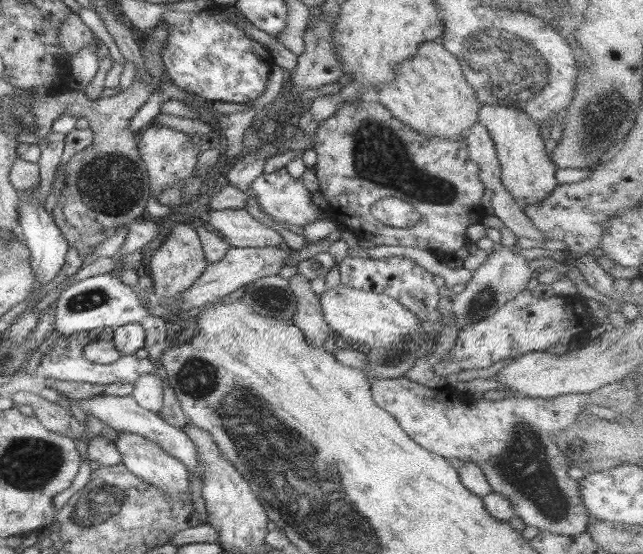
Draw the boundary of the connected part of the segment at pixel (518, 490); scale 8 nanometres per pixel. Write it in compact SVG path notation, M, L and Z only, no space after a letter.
M332 348L330 353L340 363L358 368L360 372L364 371L366 380L370 381L375 403L388 411L404 429L404 432L416 441L417 445L445 459L458 458L464 463L470 462L482 469L493 491L505 496L512 503L514 514L520 516L527 526L536 526L540 531L548 530L551 533L564 536L586 533L589 526L589 512L584 506L582 497L580 497L579 481L568 475L570 464L569 462L566 464L566 454L562 454L558 445L554 444L552 436L556 436L564 428L576 424L576 416L595 401L594 395L572 393L551 399L533 399L521 395L512 395L496 401L484 398L475 400L468 398L468 405L466 405L464 400L452 396L454 392L448 394L446 390L431 389L426 385L410 381L406 376L402 376L400 379L374 376L366 368L368 358L360 351Z

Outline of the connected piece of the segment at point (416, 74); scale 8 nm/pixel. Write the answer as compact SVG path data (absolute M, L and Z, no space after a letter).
M428 41L418 46L416 56L412 56L408 62L404 60L400 66L394 64L394 80L390 80L388 84L380 84L376 86L377 94L382 103L398 120L406 122L412 130L420 132L424 137L434 136L434 138L444 138L444 140L458 140L467 135L470 126L474 122L478 122L479 110L483 107L476 91L472 89L472 85L464 79L462 67L458 63L458 59L448 52L440 41Z

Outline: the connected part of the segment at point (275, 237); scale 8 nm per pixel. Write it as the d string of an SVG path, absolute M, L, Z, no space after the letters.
M244 209L211 210L210 227L232 248L265 248L279 246L283 237L278 231L259 222Z

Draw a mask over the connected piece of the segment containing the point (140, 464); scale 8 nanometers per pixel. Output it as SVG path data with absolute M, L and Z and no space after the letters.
M120 432L114 443L116 443L116 447L118 447L118 451L122 456L124 466L138 478L148 482L148 484L154 484L154 486L162 488L172 498L180 500L180 498L191 496L186 466L167 454L162 446L158 446L156 442L146 440L140 434L132 434L132 432Z

